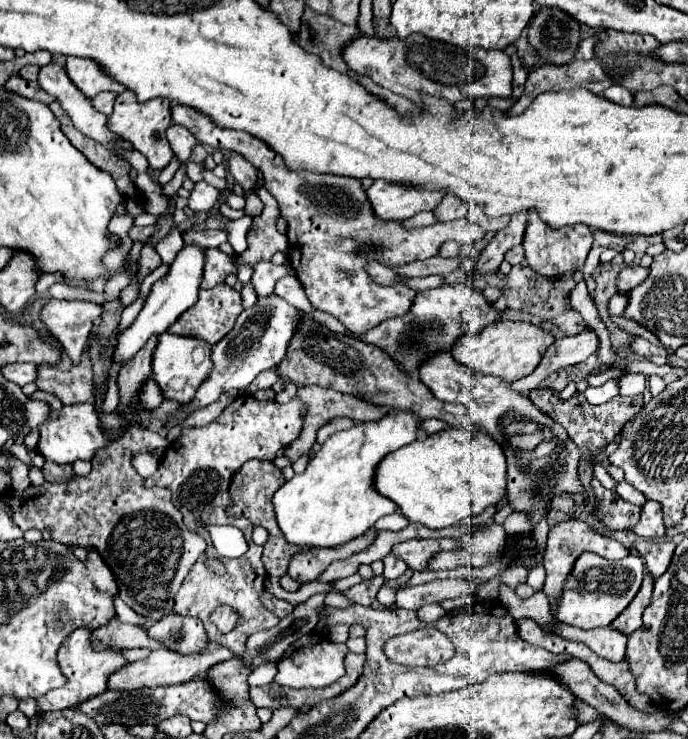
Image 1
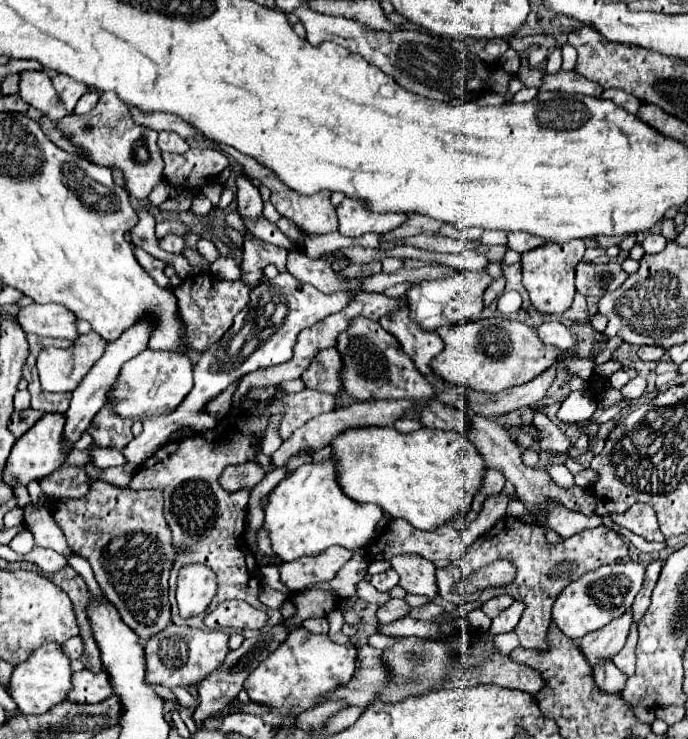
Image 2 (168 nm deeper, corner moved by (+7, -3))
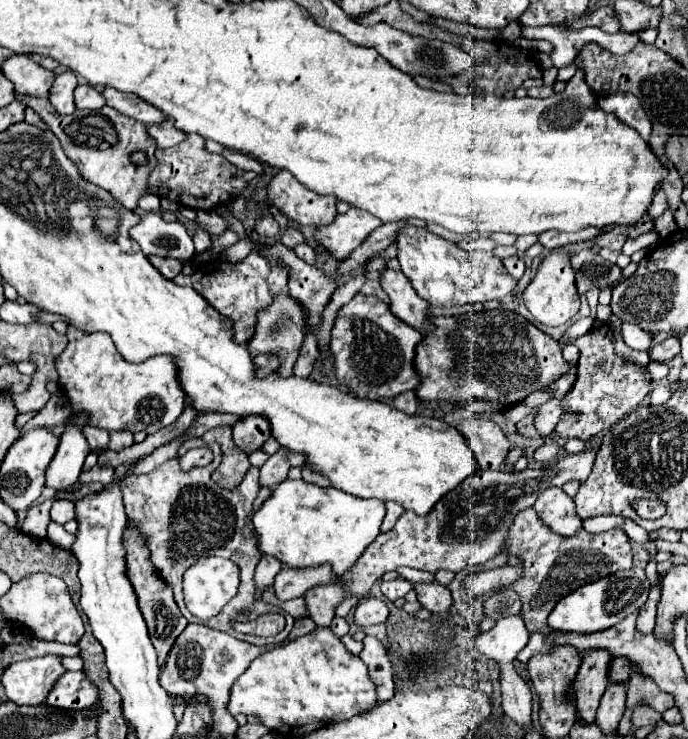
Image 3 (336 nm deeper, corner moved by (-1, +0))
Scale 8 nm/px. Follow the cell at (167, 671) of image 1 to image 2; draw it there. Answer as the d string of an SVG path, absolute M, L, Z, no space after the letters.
M89 670L75 672L73 674L73 690L69 692L71 702L101 702L113 694L113 688L109 684L109 674L105 670L93 674Z

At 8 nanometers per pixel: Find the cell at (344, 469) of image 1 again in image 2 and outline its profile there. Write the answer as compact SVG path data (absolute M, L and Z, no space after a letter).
M331 454L323 462L307 462L301 464L291 476L287 476L271 494L269 494L269 506L265 508L265 526L271 532L271 544L273 552L283 560L295 560L301 556L319 554L321 550L339 544L345 548L361 548L375 532L377 522L383 518L383 510L375 504L361 504L345 496L337 482L337 456Z

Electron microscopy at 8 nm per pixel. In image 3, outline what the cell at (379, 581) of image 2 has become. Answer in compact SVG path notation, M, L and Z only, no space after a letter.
M399 577L399 579L395 579L395 581L383 581L383 583L381 583L383 595L385 595L387 599L391 599L391 601L395 601L395 599L399 599L399 597L405 597L411 589L413 589L413 583L407 581L407 579L403 579L403 577Z

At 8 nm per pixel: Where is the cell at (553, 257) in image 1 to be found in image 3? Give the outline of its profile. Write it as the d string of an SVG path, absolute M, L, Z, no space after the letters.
M555 249L543 259L535 279L523 291L523 301L525 301L525 307L531 311L531 315L549 327L559 327L567 323L579 311L581 303L575 287L575 275L569 263L569 255L563 249Z

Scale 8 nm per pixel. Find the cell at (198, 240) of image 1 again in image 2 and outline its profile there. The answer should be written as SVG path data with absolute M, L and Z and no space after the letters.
M169 234L165 236L163 240L159 240L161 248L167 250L167 252L175 252L175 254L181 254L185 250L185 236L177 236L177 234Z

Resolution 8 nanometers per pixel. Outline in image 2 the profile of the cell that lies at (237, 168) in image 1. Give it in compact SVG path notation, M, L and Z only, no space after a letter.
M245 174L237 176L235 186L237 186L237 210L239 210L239 214L249 216L249 218L261 216L263 202L261 202L257 186Z

